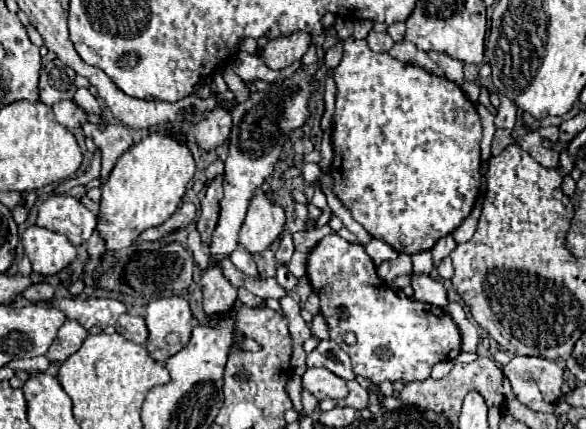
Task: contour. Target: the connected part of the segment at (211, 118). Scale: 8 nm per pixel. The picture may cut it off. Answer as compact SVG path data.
M214 109L206 115L204 121L200 121L194 127L194 137L202 151L214 151L228 141L230 129L232 129L230 113L224 109Z

